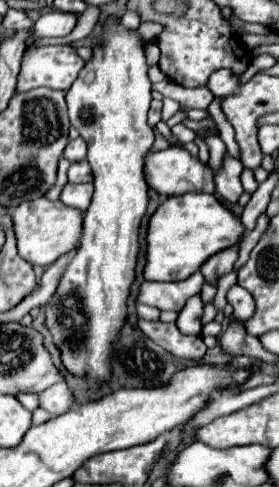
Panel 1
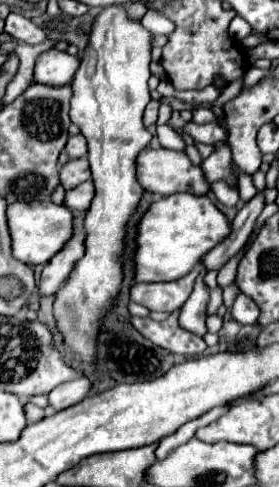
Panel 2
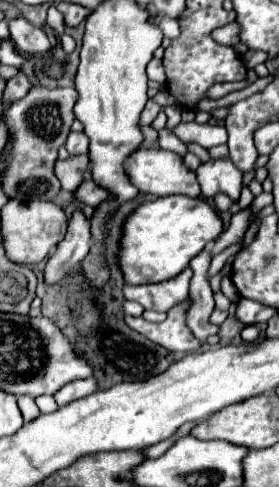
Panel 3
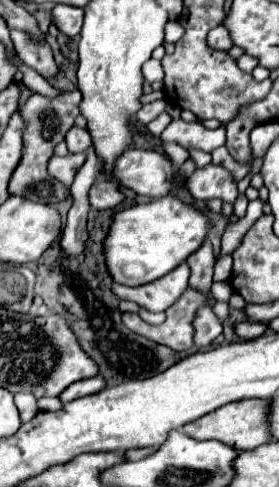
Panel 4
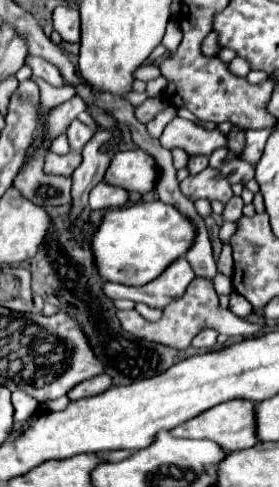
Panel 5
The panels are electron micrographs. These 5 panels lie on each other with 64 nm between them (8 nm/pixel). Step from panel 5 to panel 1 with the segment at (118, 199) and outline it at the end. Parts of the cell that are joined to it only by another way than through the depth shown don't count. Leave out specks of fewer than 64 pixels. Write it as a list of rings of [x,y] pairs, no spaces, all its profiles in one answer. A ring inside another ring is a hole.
[[[66,184],[60,192],[60,200],[66,204],[66,206],[72,206],[72,208],[80,208],[82,212],[90,206],[90,200],[92,200],[92,194],[94,194],[94,186],[92,184]]]

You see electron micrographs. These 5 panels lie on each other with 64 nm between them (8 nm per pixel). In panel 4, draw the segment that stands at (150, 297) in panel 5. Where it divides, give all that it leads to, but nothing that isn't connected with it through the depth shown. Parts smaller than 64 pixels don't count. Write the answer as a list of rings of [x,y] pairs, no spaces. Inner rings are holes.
[[[182,264],[180,268],[172,270],[168,276],[164,276],[152,284],[136,286],[136,288],[116,284],[112,288],[122,300],[132,300],[150,312],[164,312],[188,288],[188,272],[190,272],[188,264]]]

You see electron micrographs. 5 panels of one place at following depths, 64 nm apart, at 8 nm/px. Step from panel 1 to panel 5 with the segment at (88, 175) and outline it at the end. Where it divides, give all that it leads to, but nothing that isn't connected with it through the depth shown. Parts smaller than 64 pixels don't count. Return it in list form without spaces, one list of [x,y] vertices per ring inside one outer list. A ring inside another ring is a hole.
[[[48,152],[44,172],[56,174],[56,176],[72,176],[72,172],[80,166],[80,160],[82,160],[80,152],[68,152],[64,156]]]

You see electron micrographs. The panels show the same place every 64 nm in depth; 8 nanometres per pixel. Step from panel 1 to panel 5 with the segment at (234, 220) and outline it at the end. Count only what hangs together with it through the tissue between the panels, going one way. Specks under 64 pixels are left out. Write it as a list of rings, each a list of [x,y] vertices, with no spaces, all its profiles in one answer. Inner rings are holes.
[[[154,200],[130,208],[118,208],[104,216],[90,244],[96,252],[100,276],[108,282],[142,286],[158,278],[174,260],[182,258],[194,244],[196,226],[176,206]]]

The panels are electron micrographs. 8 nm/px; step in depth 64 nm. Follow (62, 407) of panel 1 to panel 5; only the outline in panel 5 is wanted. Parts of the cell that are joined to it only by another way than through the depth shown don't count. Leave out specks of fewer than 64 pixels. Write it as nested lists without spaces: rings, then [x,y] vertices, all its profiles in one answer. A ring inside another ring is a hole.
[[[100,374],[100,376],[96,376],[96,378],[90,378],[90,380],[84,380],[84,382],[76,384],[66,396],[68,396],[70,400],[80,400],[80,398],[96,396],[96,394],[108,390],[110,386],[112,386],[112,380],[108,380],[108,376],[104,376],[104,374]]]

